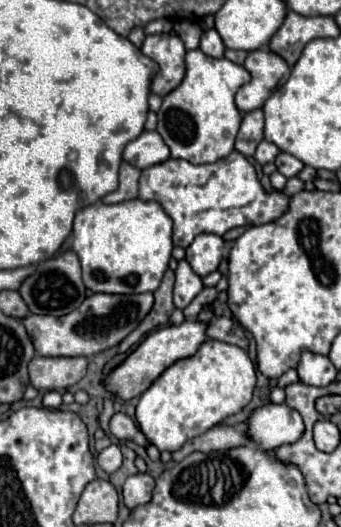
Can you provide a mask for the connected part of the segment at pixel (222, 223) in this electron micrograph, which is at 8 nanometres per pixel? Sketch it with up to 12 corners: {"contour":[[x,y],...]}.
{"contour":[[236,150],[214,164],[142,170],[140,200],[198,234],[278,220],[290,196],[266,192]]}

